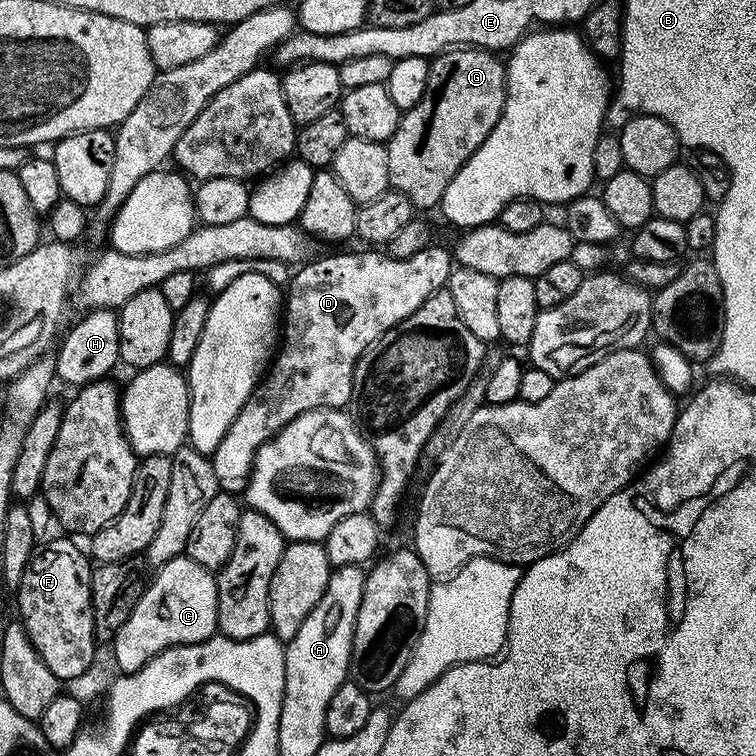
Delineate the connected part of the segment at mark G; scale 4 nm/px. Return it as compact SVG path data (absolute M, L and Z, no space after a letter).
M461 46L446 52L440 53L438 56L431 57L428 66L428 77L426 78L426 90L422 94L422 98L418 98L418 102L414 107L407 109L400 117L400 125L398 130L394 130L391 140L387 141L386 147L388 157L390 158L390 185L395 191L406 194L406 198L410 198L410 202L417 209L424 208L427 204L435 205L441 194L444 193L444 187L448 185L453 174L463 166L463 164L471 158L478 150L478 146L482 146L482 142L490 134L490 130L494 130L494 126L498 122L498 118L504 109L506 102L506 86L508 78L506 75L506 64L503 59L495 52L489 52L486 48L469 48Z

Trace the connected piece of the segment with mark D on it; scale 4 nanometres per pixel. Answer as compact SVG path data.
M427 247L418 250L416 255L406 258L405 260L396 260L380 250L364 251L368 252L340 252L337 256L324 256L321 260L316 260L313 264L306 265L305 268L297 267L295 269L295 271L297 270L296 284L292 284L289 288L286 288L286 303L282 308L282 335L278 340L278 351L275 353L270 367L267 369L266 375L261 379L260 383L257 384L256 389L250 394L250 398L242 406L238 418L234 418L234 422L230 422L230 430L226 430L226 434L222 438L218 450L214 450L211 454L210 459L214 466L214 474L218 478L220 491L231 492L233 494L243 493L245 489L247 489L248 480L252 477L252 463L256 457L256 452L264 443L272 439L277 432L282 431L294 418L298 418L307 412L312 412L315 408L343 409L352 398L352 375L356 369L357 358L359 358L383 332L390 331L395 324L401 324L407 316L414 314L414 310L418 310L422 306L422 302L428 300L430 295L429 289L424 289L424 284L420 281L420 260L427 258L429 253Z

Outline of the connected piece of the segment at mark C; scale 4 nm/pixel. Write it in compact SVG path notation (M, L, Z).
M177 558L163 564L155 575L110 643L112 656L124 674L142 670L148 660L167 648L200 644L218 632L218 590L214 573L206 570L206 566L198 566L198 562Z

